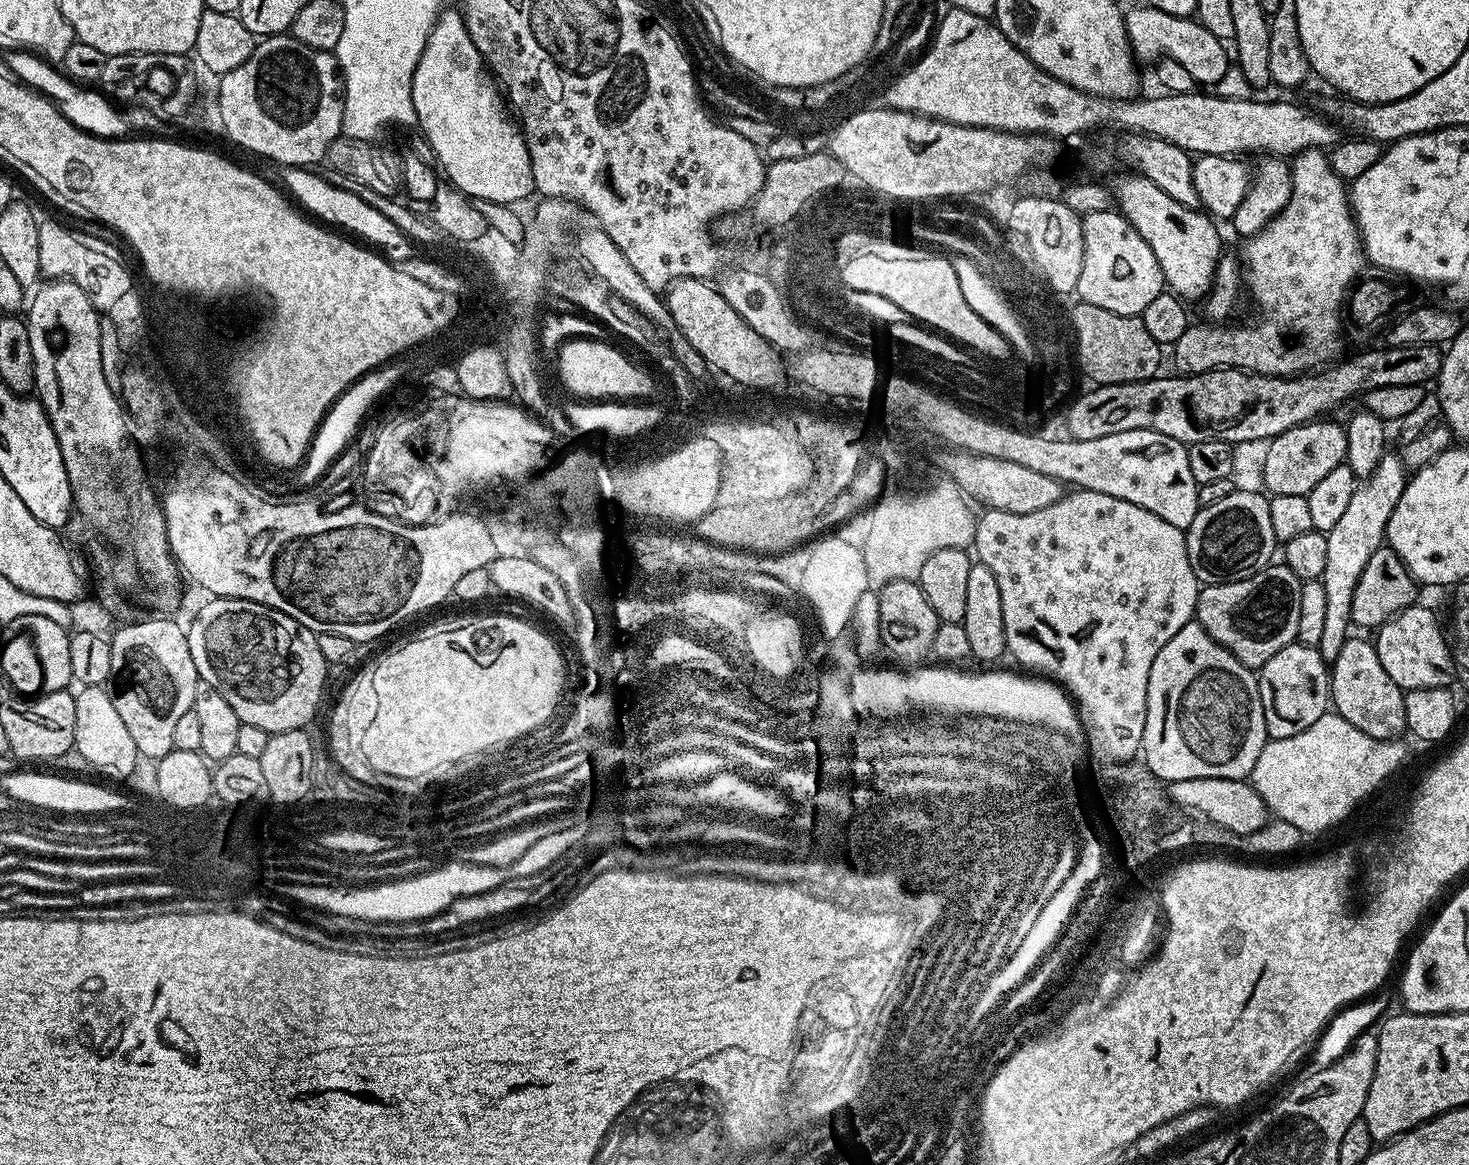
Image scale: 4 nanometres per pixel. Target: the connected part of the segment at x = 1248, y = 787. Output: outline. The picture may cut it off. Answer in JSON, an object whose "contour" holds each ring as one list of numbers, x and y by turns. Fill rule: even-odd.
{"contour":[[1190,778,1174,780,1166,788,1169,798,1177,809,1189,808,1192,812,1201,812,1203,819,1210,823,1236,832,1241,838,1250,837,1270,819,1266,802,1258,790,1247,779,1234,778]]}

